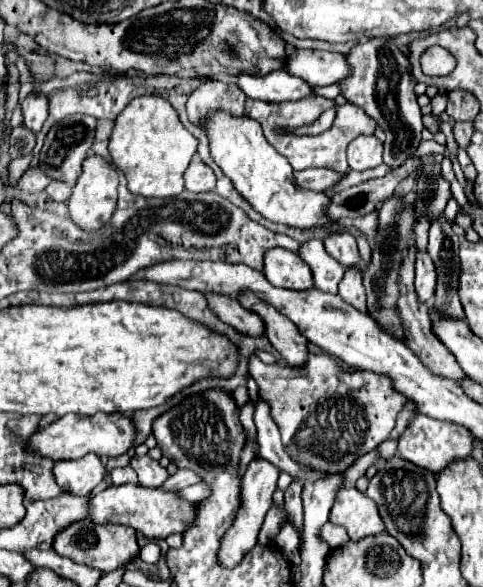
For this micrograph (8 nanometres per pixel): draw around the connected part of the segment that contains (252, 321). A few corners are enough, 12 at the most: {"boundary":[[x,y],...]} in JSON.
{"boundary":[[207,296],[211,310],[237,332],[263,336],[263,318],[235,298]]}

